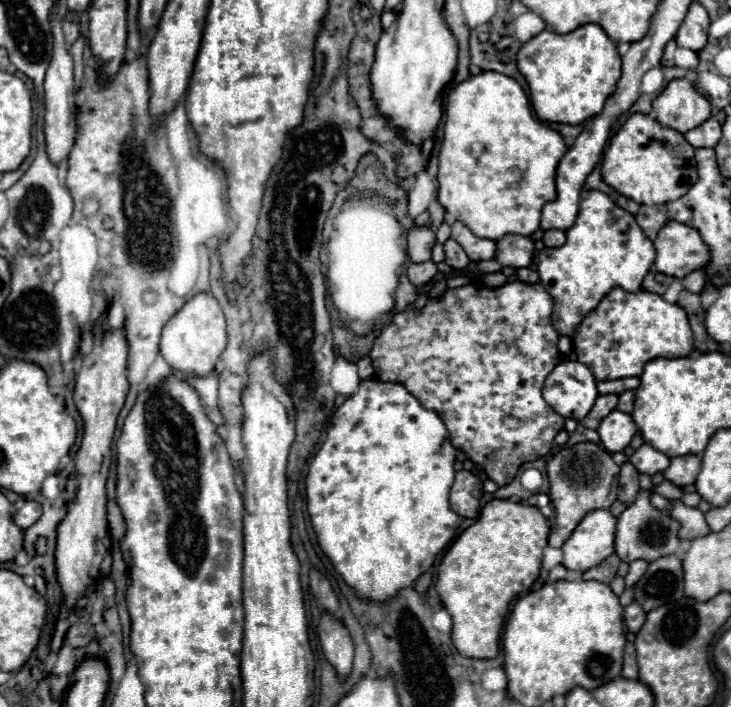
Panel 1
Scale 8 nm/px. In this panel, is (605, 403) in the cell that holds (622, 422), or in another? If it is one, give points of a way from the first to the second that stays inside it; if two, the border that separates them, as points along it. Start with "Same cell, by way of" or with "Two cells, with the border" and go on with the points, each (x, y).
Two cells, with the border (597, 430), (600, 426), (600, 423), (604, 420), (604, 417), (607, 417), (612, 411), (616, 410)

